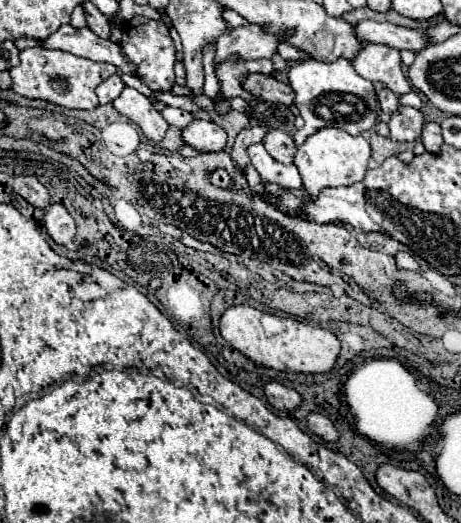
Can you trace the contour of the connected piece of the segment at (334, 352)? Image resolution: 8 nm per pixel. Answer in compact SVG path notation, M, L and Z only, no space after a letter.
M249 305L229 307L219 321L219 331L223 339L253 363L295 373L325 373L329 371L339 355L339 339L321 327L311 327L293 317L279 317L273 313L261 313Z

